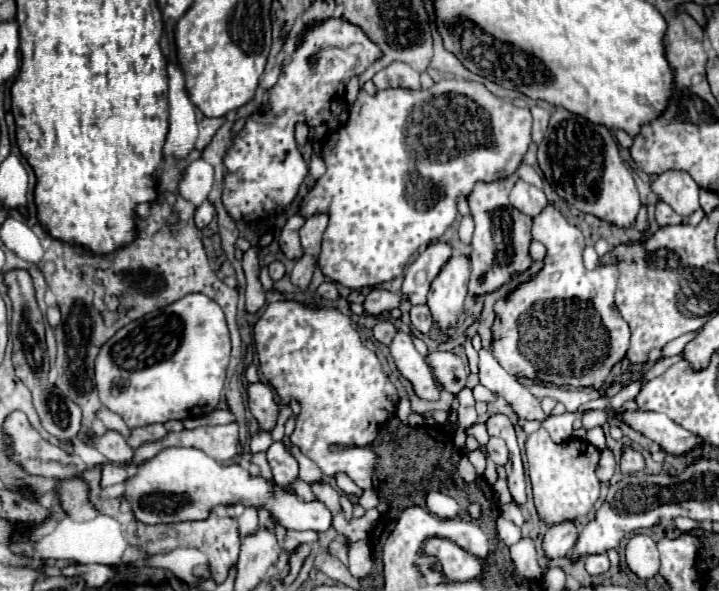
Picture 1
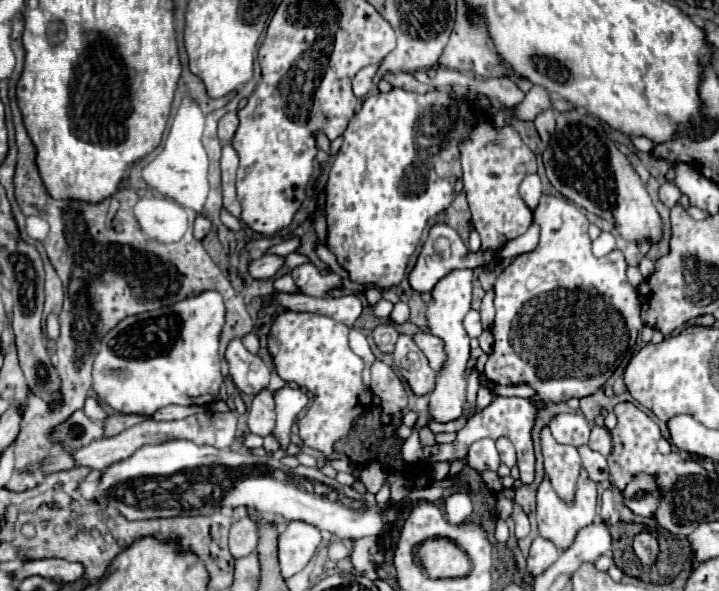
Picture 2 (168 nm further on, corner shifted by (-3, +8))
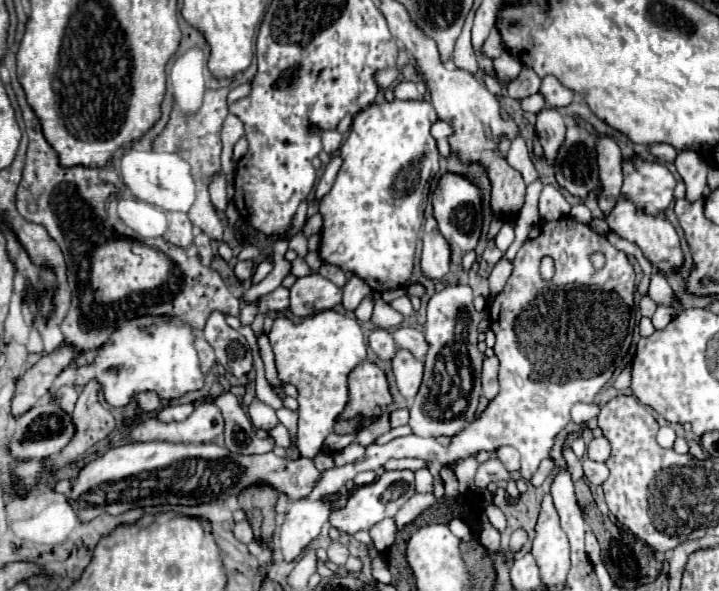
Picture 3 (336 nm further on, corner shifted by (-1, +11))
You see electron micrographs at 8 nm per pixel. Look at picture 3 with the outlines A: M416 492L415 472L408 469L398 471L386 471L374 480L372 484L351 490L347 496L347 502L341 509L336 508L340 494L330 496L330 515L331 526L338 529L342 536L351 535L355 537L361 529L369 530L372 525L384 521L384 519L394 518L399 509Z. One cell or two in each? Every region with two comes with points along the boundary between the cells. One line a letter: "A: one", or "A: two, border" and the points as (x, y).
A: one

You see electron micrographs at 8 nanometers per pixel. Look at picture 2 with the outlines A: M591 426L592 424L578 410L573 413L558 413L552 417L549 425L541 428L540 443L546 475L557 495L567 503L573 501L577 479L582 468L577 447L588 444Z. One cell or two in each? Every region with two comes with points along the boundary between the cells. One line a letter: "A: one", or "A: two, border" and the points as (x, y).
A: two, border (549, 425), (551, 434), (560, 443), (576, 447)

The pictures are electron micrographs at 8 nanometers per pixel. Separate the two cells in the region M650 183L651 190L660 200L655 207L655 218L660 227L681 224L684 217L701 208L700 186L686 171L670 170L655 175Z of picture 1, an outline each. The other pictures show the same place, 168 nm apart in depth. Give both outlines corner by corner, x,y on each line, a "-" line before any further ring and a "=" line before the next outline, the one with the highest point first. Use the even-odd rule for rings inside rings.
670,170
664,174
655,175
650,183
651,190
659,200
666,202
683,218
701,208
700,186
686,171
=
659,201
655,207
655,213
656,221
660,227
683,223
683,216
679,216
666,202

